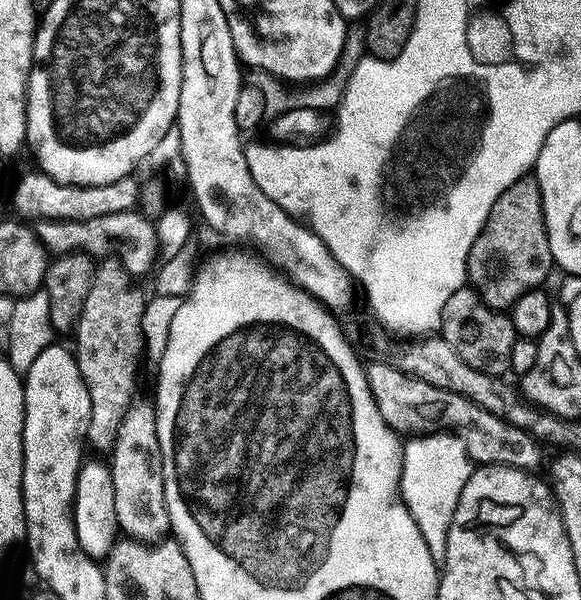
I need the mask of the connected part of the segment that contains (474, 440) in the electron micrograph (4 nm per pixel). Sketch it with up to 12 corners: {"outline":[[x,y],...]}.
{"outline":[[388,362],[368,387],[401,436],[451,432],[473,463],[539,471],[522,428]]}

